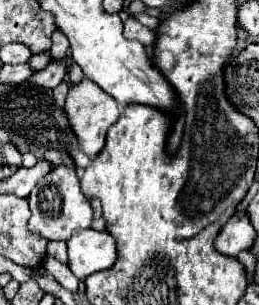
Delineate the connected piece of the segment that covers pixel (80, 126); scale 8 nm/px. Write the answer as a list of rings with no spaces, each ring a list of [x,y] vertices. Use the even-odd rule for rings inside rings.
[[[83,79],[81,83],[75,83],[71,85],[69,89],[69,95],[67,95],[67,103],[65,103],[65,111],[67,111],[67,117],[69,117],[69,123],[79,139],[79,147],[85,155],[89,157],[95,157],[103,145],[105,145],[105,135],[107,135],[107,129],[119,119],[121,111],[119,111],[119,103],[111,97],[111,95],[105,95],[105,91],[101,91],[101,87],[97,87],[93,81],[89,79]]]

